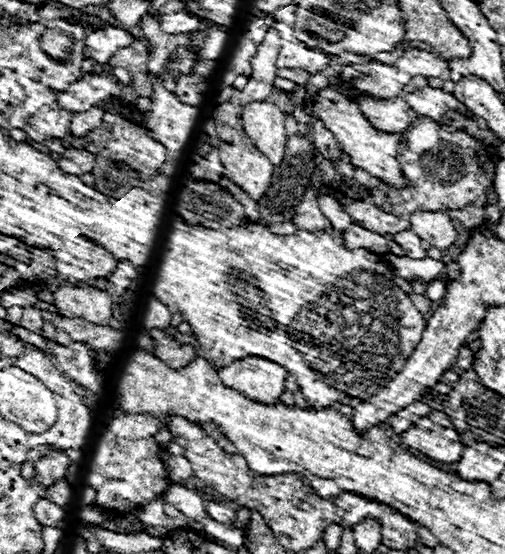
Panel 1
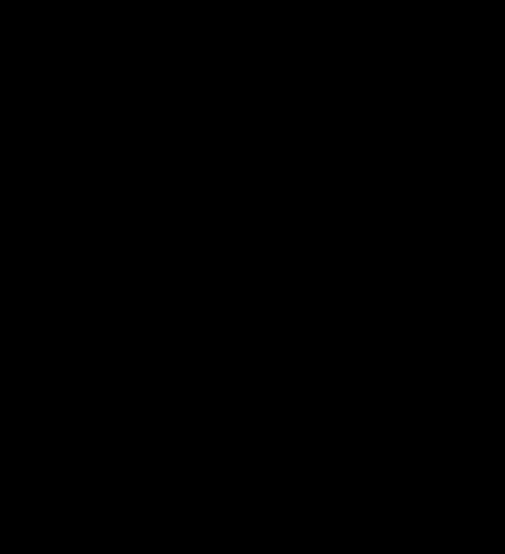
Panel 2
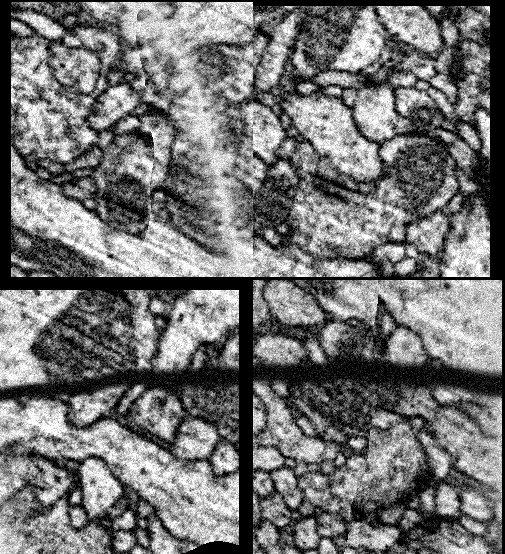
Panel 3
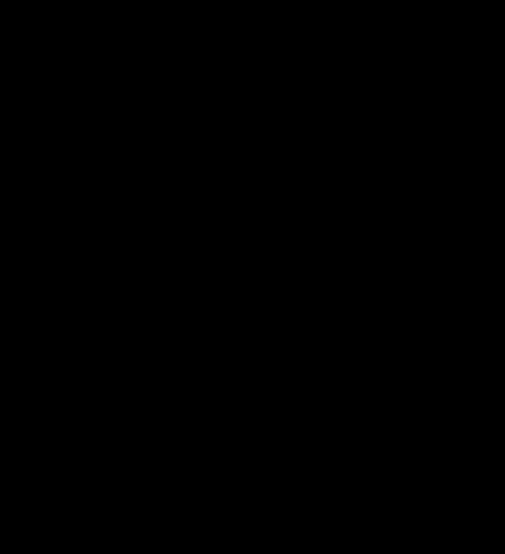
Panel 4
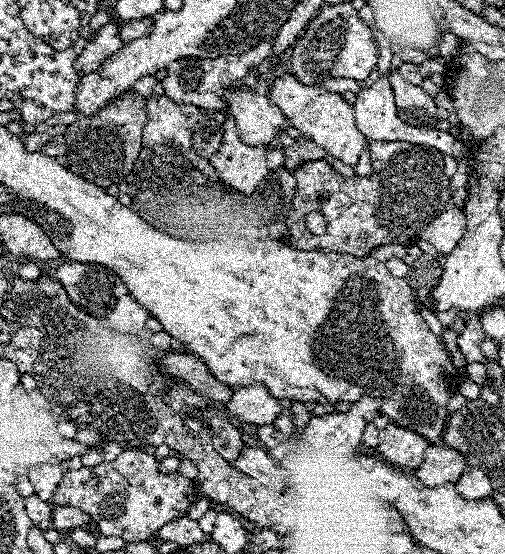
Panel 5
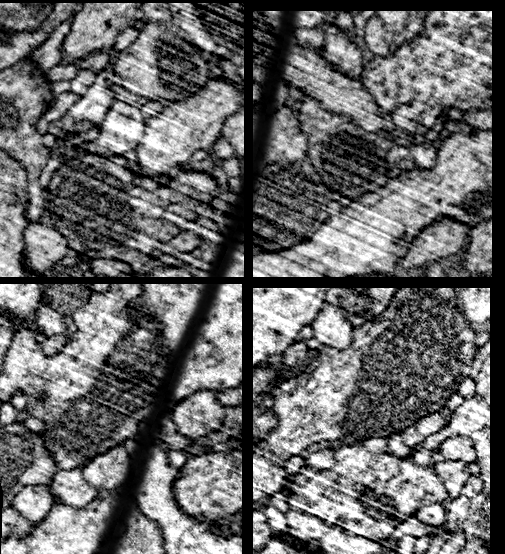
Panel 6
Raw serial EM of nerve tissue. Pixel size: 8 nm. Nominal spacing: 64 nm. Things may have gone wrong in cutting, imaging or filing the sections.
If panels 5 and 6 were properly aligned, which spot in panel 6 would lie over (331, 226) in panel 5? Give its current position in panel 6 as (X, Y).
(171, 243)

